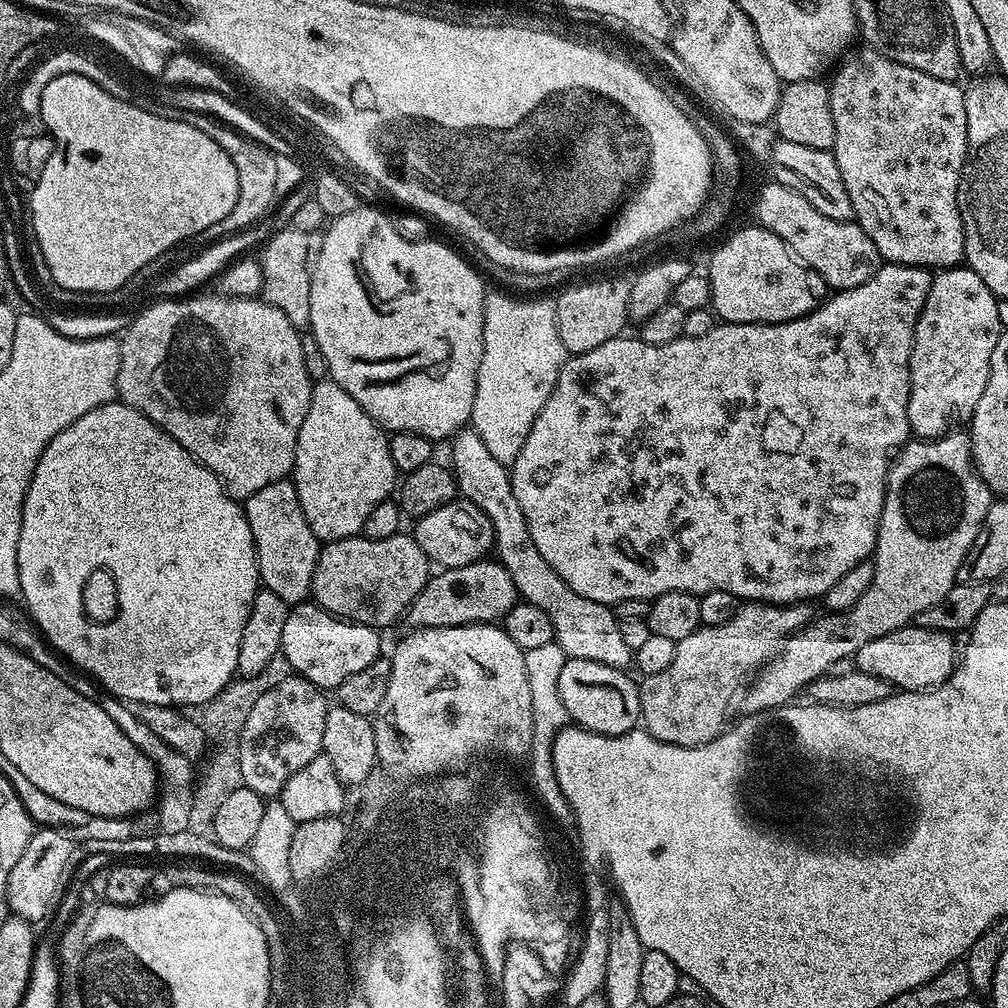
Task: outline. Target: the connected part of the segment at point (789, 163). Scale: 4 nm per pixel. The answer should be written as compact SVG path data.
M777 139L770 159L775 183L784 184L790 190L802 194L814 210L826 214L826 218L851 221L854 206L850 194L846 194L846 182L842 182L842 170L838 170L835 155L829 150L813 150L811 146L797 146L794 142Z

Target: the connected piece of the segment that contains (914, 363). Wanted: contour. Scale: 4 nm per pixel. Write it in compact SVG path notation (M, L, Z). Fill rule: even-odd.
M973 268L937 271L914 330L910 354L908 426L913 437L936 440L967 425L990 378L990 358L1002 331L1001 301Z

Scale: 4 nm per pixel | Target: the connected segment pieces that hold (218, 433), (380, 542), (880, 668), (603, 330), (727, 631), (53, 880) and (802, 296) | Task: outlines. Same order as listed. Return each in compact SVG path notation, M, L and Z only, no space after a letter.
M192 294L187 298L160 298L152 304L132 325L128 333L120 340L120 369L116 390L119 399L148 416L170 438L174 438L200 464L205 464L214 475L224 483L229 496L238 501L247 500L250 494L258 494L262 486L270 486L270 482L285 479L292 471L298 430L302 430L302 422L306 422L306 410L310 410L310 394L314 383L312 376L306 370L304 357L304 340L301 329L295 328L274 306L265 304L263 299L247 296L200 296Z
M363 534L327 541L320 549L311 599L330 614L377 630L403 617L430 575L428 556L411 535L367 540Z
M909 626L899 628L882 638L874 638L855 654L855 671L874 674L901 692L927 692L945 684L958 663L958 644L951 635L938 630Z
M592 278L589 279L589 284L578 283L573 288L563 289L555 297L558 338L562 338L562 346L572 356L586 354L597 346L602 346L602 342L610 342L625 331L624 324L629 323L630 284L627 279L616 279Z
M744 602L730 622L722 622L722 626L701 626L694 634L678 640L670 666L662 674L650 674L639 681L643 727L662 742L687 748L702 746L719 736L726 727L728 707L736 691L737 696L741 691L740 683L759 672L776 655L781 642L812 623L812 607L808 602Z
M40 826L33 831L30 842L26 842L26 850L22 850L22 858L18 858L6 882L6 898L11 915L37 922L46 919L59 906L64 896L64 883L68 880L68 863L72 860L72 840L68 836L71 835L59 828Z
M751 227L738 229L711 253L706 275L712 287L712 311L726 324L781 324L810 315L829 295L824 279L798 259L778 234L769 228Z

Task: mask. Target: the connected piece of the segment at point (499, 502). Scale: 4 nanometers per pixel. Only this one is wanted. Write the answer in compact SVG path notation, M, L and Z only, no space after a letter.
M465 426L451 437L452 461L450 467L456 477L456 486L463 499L474 502L486 518L490 518L494 530L495 559L514 578L514 586L521 601L538 606L538 610L546 610L552 623L552 635L555 647L560 648L565 657L586 658L590 662L602 662L602 666L614 666L627 669L633 663L634 653L622 639L620 621L609 605L599 604L590 598L582 598L554 574L554 570L538 554L534 546L534 538L530 538L530 530L526 526L526 514L522 514L522 506L518 506L518 498L514 498L514 486L509 469L490 450L486 450L486 442L478 438L478 434Z

